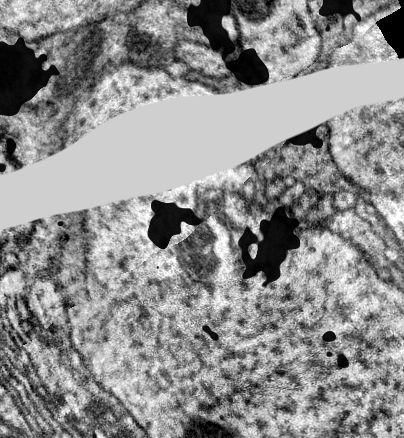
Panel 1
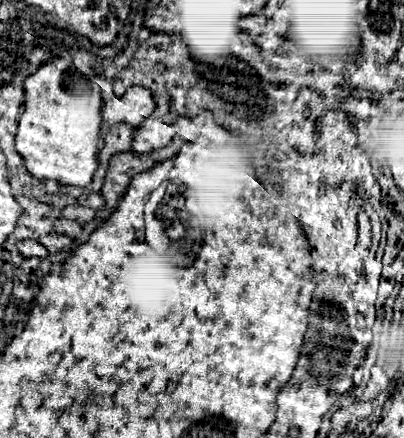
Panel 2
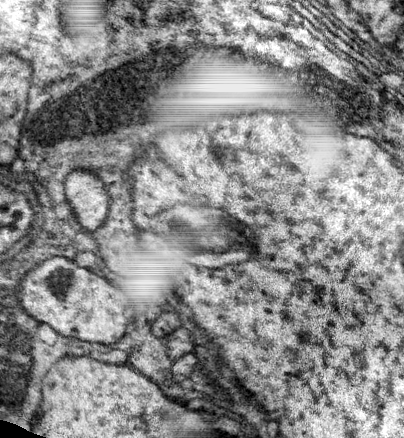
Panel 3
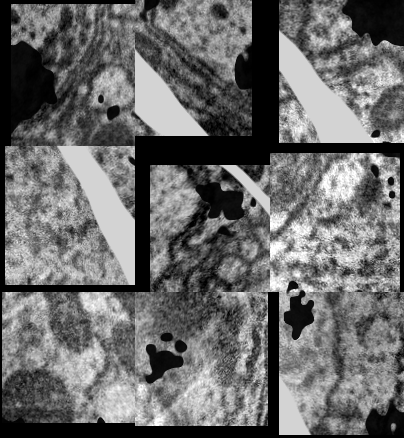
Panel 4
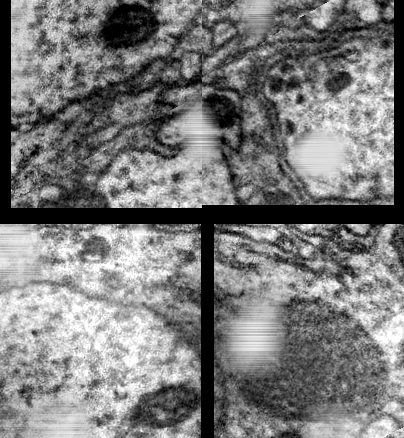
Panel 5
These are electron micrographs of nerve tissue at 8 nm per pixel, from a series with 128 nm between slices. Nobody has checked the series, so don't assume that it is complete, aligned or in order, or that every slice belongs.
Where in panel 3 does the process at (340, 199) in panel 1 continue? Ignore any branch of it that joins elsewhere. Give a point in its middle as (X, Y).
(181, 370)

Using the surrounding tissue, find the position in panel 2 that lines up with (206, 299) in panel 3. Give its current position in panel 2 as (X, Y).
(106, 256)

